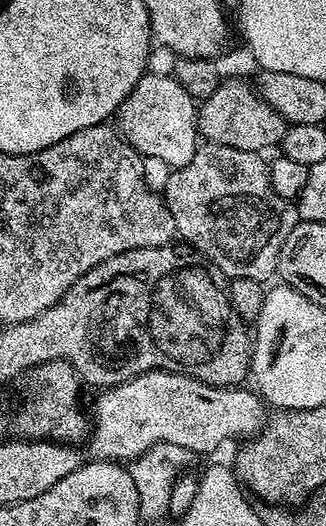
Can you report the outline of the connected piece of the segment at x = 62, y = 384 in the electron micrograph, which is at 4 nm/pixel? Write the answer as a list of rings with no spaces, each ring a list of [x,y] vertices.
[[[55,359],[31,369],[28,379],[28,396],[16,415],[16,427],[25,439],[47,439],[54,443],[80,445],[90,435],[90,419],[80,408],[82,380],[65,359]]]

